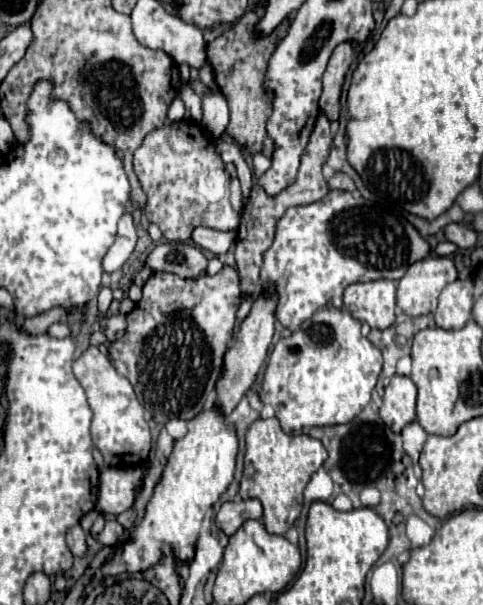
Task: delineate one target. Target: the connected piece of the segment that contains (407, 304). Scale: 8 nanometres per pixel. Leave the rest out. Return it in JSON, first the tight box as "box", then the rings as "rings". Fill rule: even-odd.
{"box":[396,256,458,316],"rings":[[[430,256],[414,262],[398,282],[396,304],[408,316],[422,316],[436,310],[438,294],[444,286],[458,278],[458,270],[450,258]]]}

